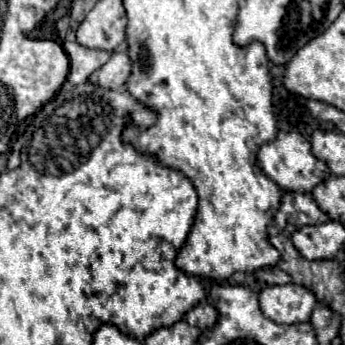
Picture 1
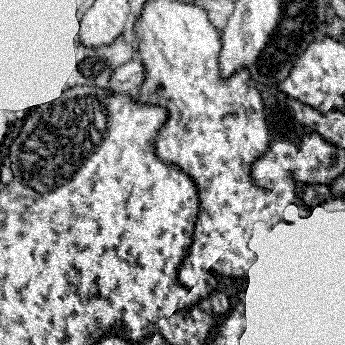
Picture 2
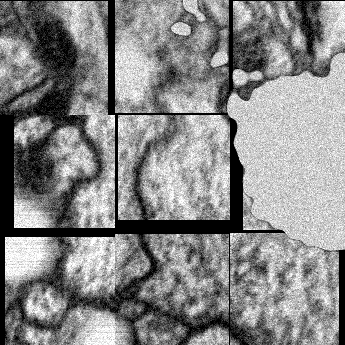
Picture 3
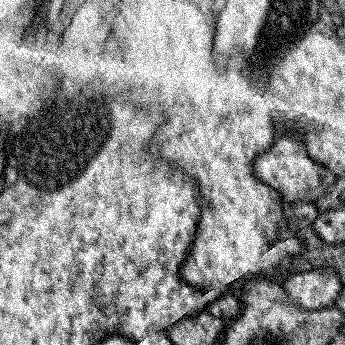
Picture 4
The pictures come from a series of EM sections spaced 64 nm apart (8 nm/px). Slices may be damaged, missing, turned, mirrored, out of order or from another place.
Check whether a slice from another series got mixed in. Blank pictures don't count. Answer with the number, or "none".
none

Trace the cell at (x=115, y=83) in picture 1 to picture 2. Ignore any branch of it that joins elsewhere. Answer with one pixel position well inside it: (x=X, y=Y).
(x=129, y=79)

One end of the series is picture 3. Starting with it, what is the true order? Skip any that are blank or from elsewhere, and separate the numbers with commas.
3, 2, 4, 1

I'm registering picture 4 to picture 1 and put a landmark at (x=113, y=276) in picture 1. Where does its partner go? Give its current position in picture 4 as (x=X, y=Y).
(x=116, y=289)

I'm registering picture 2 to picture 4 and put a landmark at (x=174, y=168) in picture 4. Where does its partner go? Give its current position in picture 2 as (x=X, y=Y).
(x=171, y=169)

